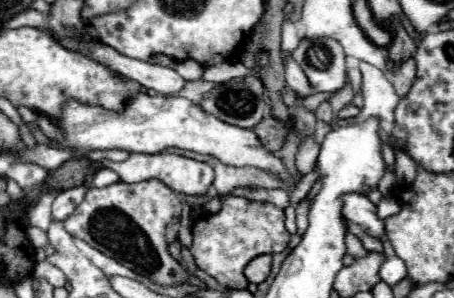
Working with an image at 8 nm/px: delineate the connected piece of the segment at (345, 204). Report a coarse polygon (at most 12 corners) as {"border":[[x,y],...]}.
{"border":[[362,193],[342,195],[342,215],[380,237],[384,221]]}

